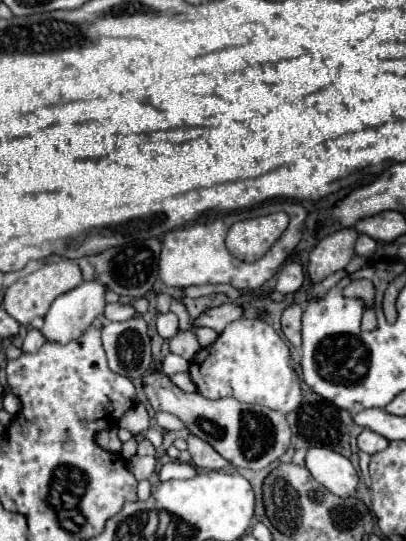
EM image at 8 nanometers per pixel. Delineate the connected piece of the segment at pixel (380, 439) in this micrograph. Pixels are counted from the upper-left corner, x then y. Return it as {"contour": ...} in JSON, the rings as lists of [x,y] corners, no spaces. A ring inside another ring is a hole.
{"contour":[[[363,429],[359,433],[359,437],[357,437],[357,445],[359,445],[361,451],[373,455],[373,453],[379,453],[379,451],[387,449],[389,447],[389,441],[383,435],[379,435],[379,433],[371,431],[371,429]]]}

